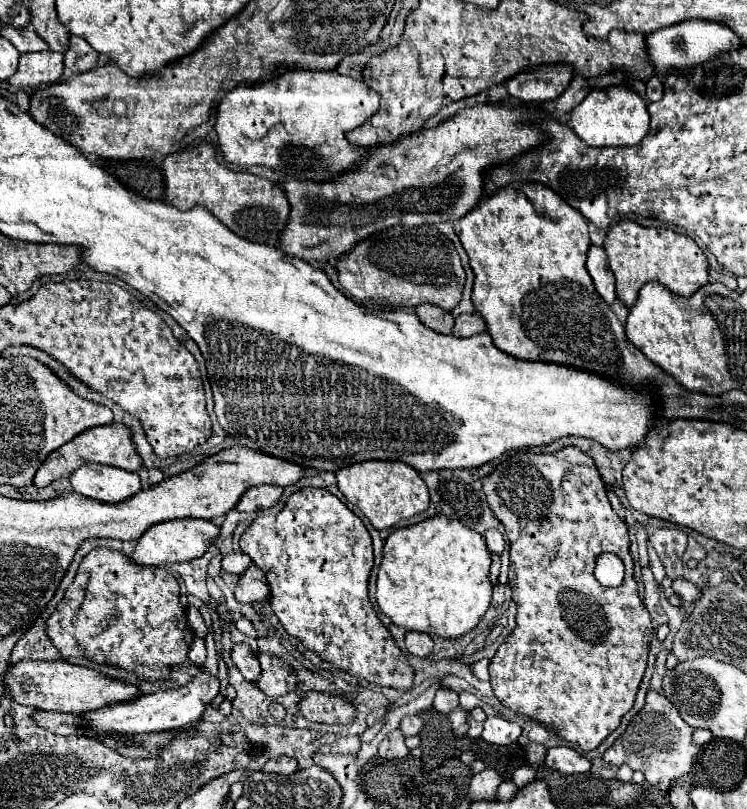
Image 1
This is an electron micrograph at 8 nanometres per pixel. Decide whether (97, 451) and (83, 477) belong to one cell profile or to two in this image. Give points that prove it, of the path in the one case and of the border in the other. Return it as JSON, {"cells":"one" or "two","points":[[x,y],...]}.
{"cells":"two","points":[[68,478],[79,467],[89,463],[100,463],[118,467],[125,471],[137,472]]}

